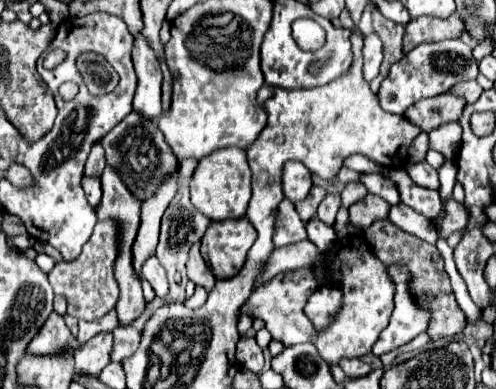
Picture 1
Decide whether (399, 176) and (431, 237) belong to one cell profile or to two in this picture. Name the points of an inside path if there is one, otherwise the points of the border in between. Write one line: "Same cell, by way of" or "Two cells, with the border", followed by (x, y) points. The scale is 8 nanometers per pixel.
Two cells, with the border (401, 202), (434, 223)

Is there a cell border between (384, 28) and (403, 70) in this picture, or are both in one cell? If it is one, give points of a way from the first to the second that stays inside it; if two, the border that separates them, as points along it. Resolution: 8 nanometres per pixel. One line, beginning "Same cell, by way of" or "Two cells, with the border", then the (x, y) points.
Two cells, with the border (377, 92), (380, 90), (381, 82), (388, 77), (390, 68), (400, 61), (405, 53)

